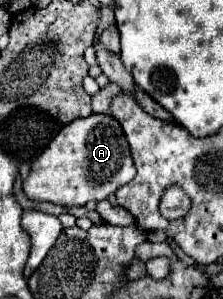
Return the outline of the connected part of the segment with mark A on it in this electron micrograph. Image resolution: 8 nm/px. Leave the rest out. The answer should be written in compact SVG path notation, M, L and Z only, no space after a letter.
M90 114L66 124L50 146L32 162L32 172L22 188L30 200L52 202L64 208L104 200L136 174L122 126L112 114Z

